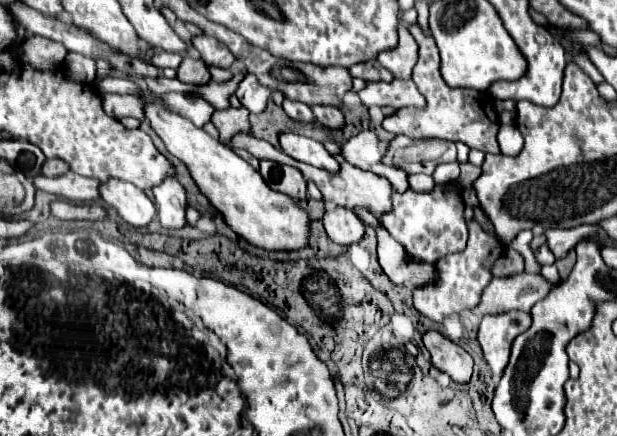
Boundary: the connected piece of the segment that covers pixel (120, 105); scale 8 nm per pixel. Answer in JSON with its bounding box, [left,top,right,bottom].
[101,94,147,122]

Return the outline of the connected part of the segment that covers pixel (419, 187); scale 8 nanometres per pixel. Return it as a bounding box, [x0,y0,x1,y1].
[409,174,433,192]

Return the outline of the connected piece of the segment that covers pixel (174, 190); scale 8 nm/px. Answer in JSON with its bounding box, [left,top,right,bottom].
[153,180,185,228]

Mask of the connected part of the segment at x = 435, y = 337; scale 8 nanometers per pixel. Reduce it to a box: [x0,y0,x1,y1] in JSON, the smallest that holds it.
[423,330,473,384]

